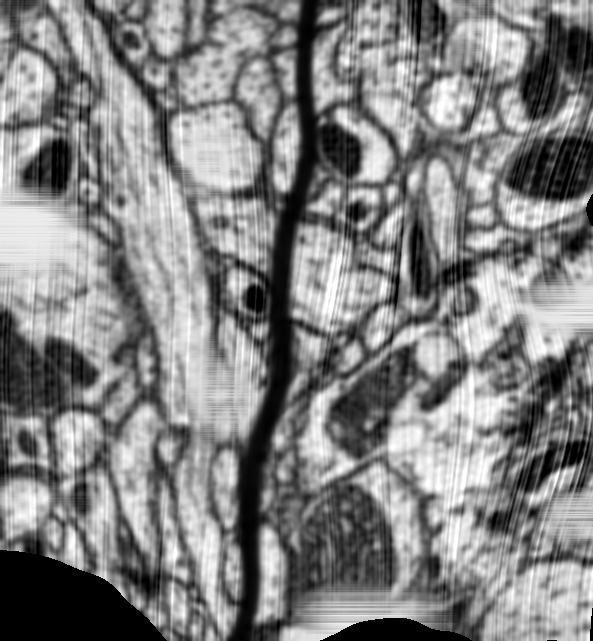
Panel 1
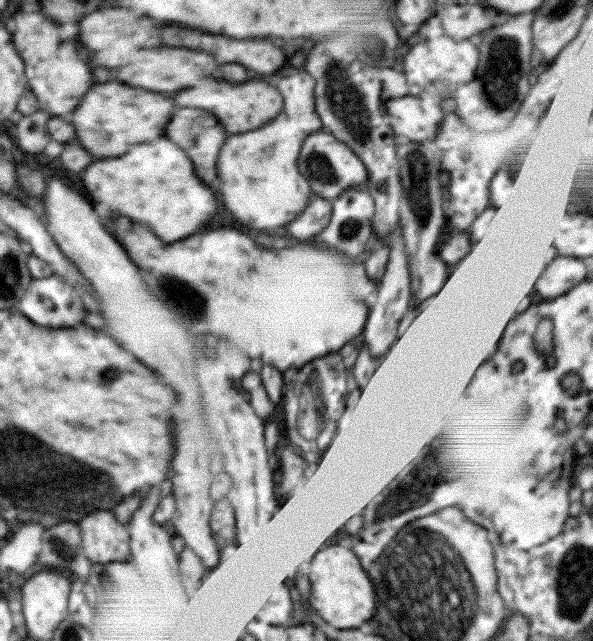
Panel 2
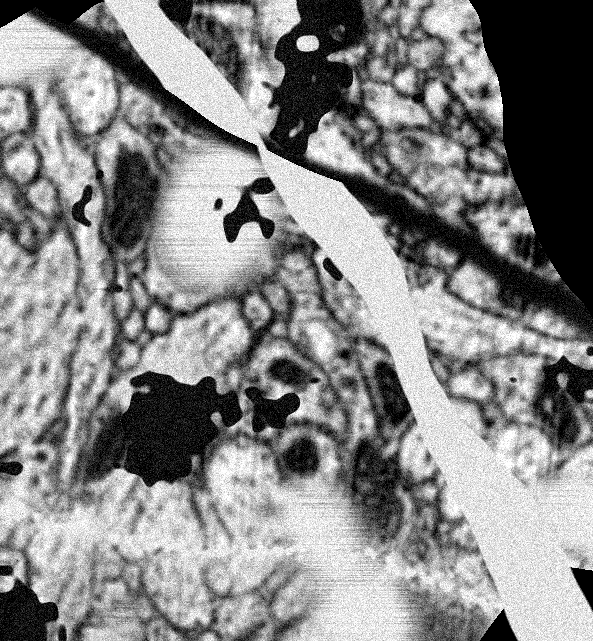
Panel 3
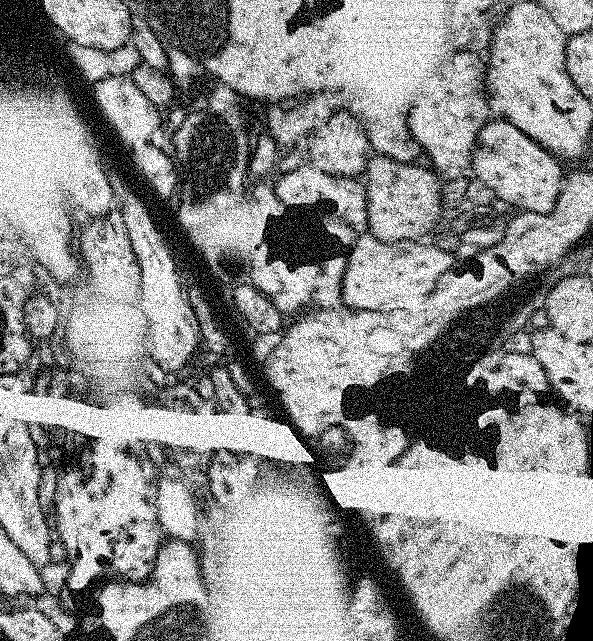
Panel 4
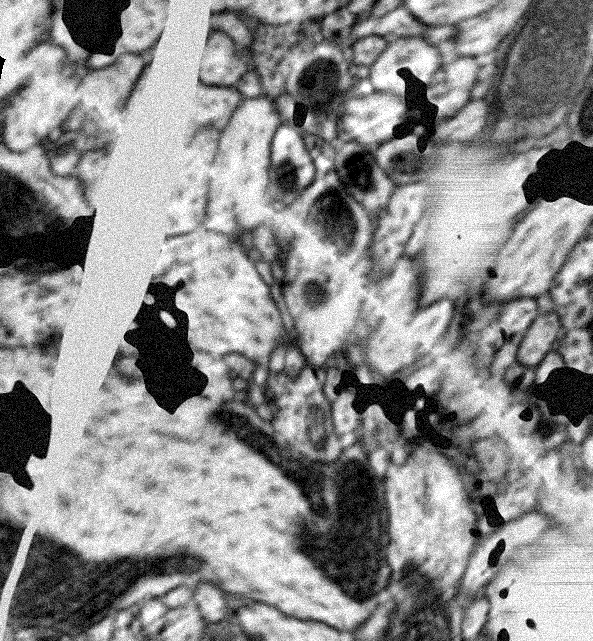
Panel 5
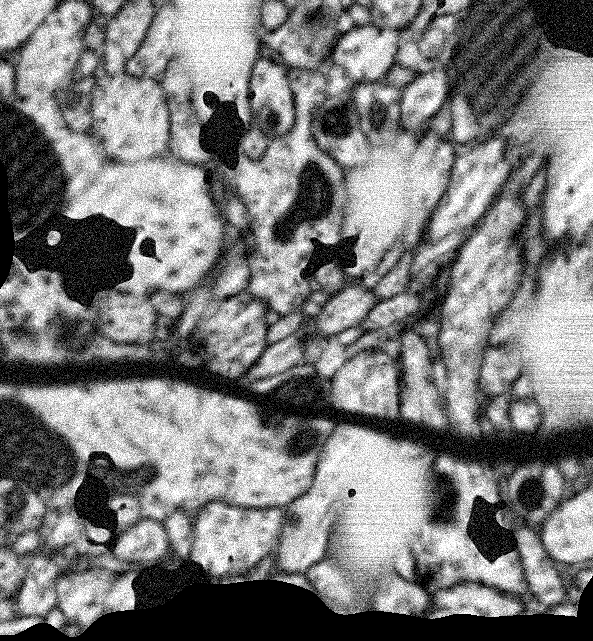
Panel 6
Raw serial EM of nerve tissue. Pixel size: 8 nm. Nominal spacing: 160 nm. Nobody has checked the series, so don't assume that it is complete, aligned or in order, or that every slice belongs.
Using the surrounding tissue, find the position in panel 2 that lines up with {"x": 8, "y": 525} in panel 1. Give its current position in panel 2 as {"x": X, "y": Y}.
{"x": 46, "y": 607}

